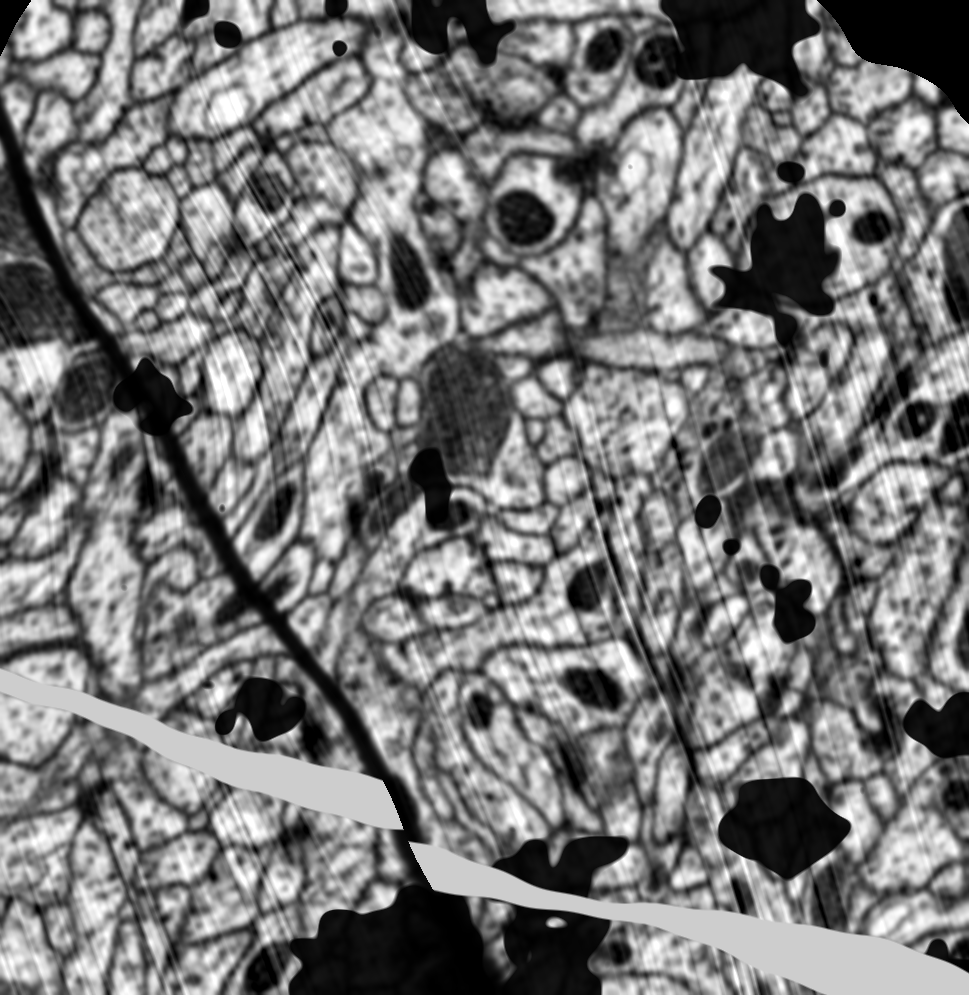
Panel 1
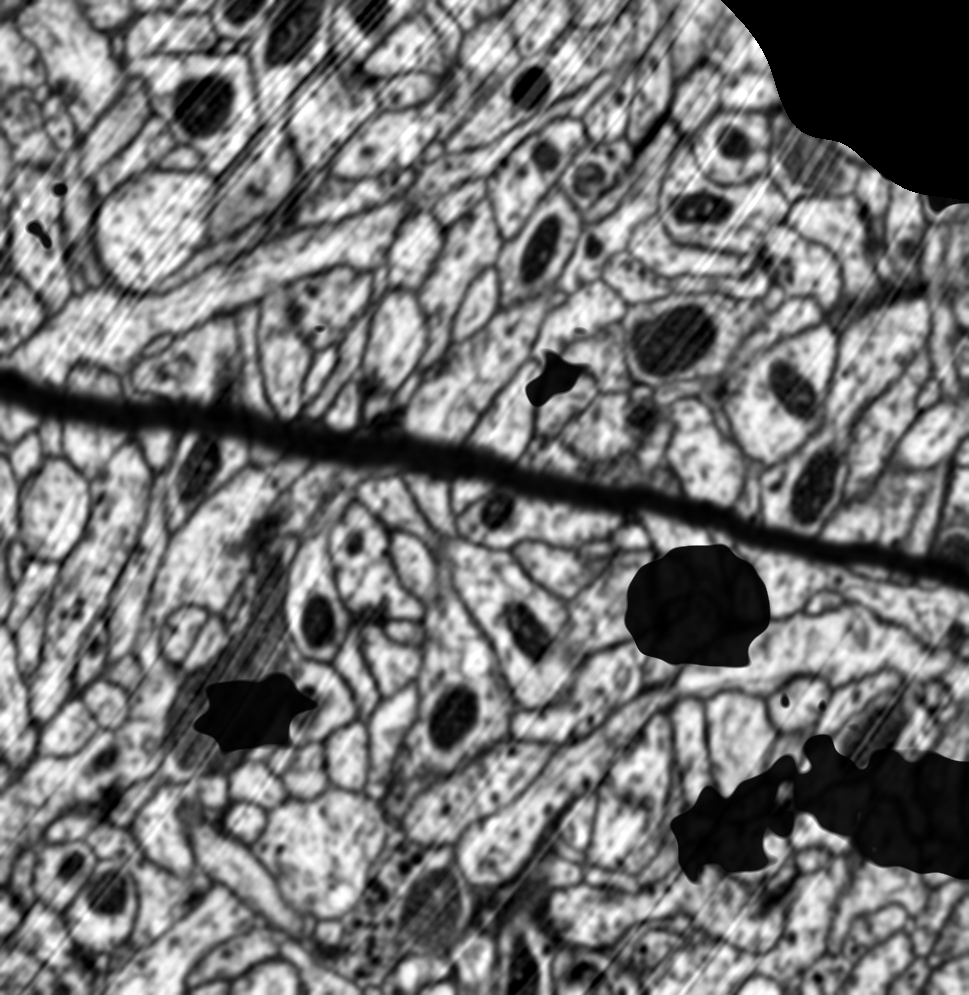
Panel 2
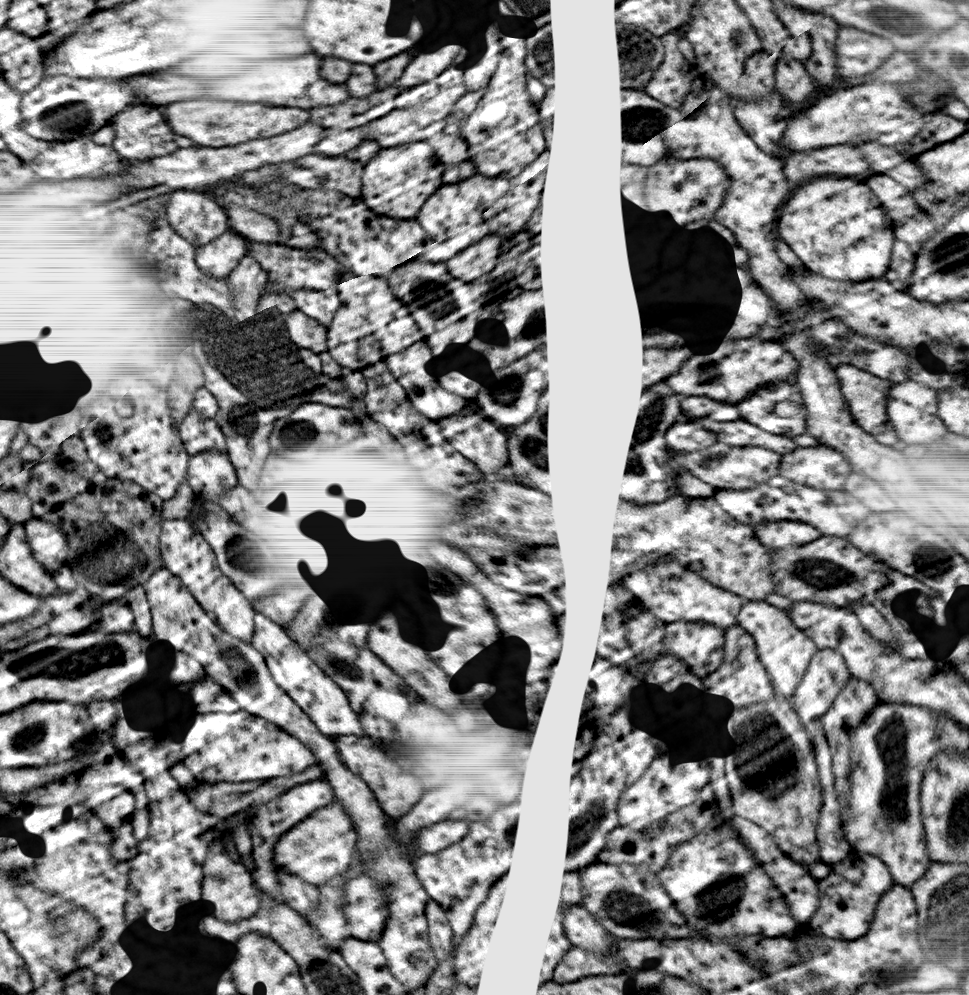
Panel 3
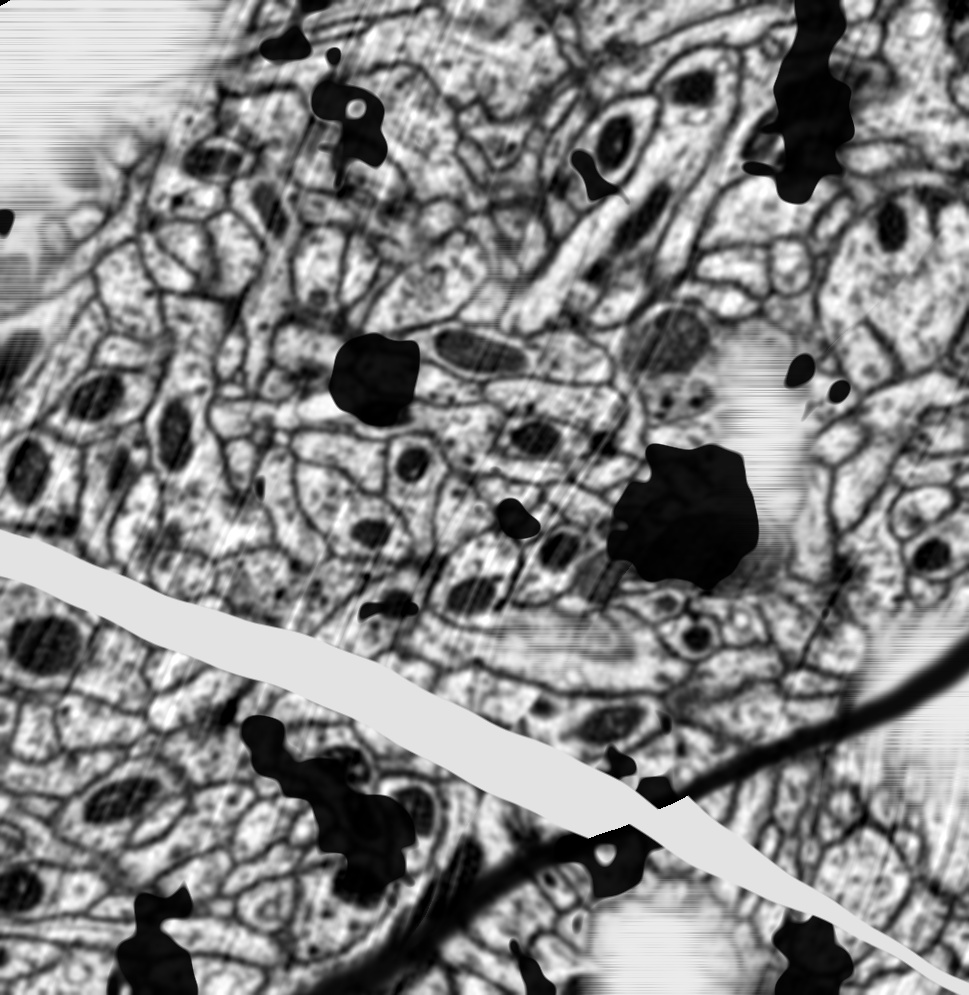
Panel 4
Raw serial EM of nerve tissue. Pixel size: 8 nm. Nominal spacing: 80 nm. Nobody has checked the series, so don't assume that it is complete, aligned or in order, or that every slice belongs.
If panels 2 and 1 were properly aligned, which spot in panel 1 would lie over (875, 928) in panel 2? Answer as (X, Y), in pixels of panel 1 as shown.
(967, 803)

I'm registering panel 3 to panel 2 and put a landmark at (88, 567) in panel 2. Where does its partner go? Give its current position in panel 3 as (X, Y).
(349, 225)

